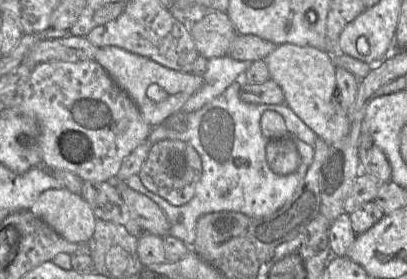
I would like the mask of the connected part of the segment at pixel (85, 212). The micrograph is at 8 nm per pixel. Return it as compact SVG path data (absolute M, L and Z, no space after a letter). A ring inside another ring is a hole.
M66 188L42 192L29 211L71 243L85 243L95 231L96 216L81 195Z

